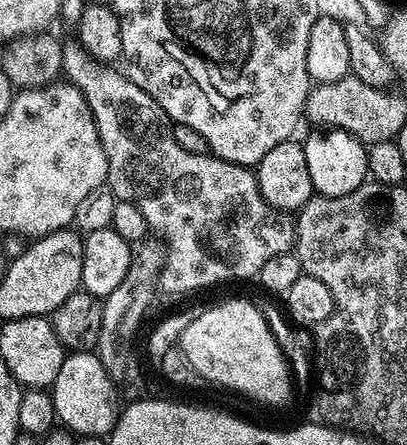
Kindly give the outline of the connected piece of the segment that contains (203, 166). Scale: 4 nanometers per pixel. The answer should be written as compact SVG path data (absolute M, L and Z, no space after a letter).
M78 42L69 43L63 50L63 71L62 75L66 77L70 83L76 88L81 89L83 97L87 99L89 110L95 119L95 125L99 131L101 138L101 146L105 150L105 158L107 159L107 183L106 187L110 188L116 200L124 200L125 202L133 202L140 210L141 214L145 214L145 222L148 229L152 233L155 232L163 239L163 248L161 256L161 267L159 270L158 287L163 288L173 295L179 296L182 292L195 292L198 288L207 288L210 284L223 284L226 280L247 280L258 277L261 266L265 266L265 262L269 262L269 258L273 258L277 254L285 254L292 251L295 246L295 220L292 219L286 211L279 211L262 196L262 192L258 186L258 178L256 173L252 171L246 164L234 164L228 160L222 160L219 156L210 154L189 154L189 150L181 150L181 145L177 143L173 121L167 117L165 110L161 110L161 106L157 106L157 102L149 94L140 92L138 86L131 81L130 75L121 73L115 69L115 66L104 66L100 61L93 59L82 44Z

